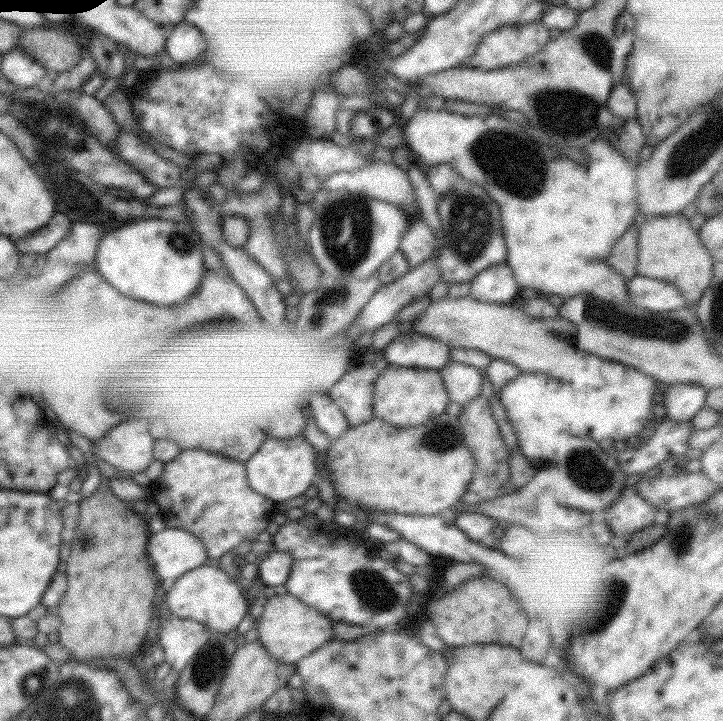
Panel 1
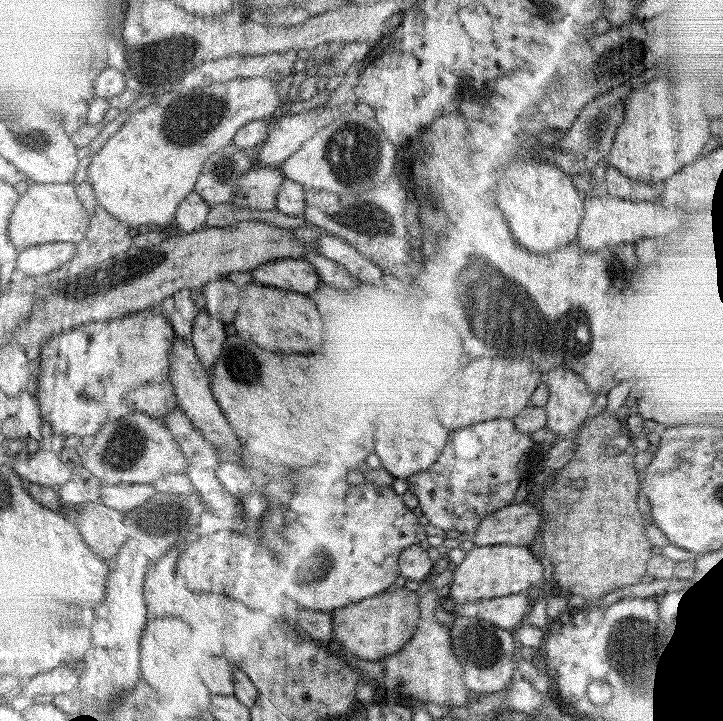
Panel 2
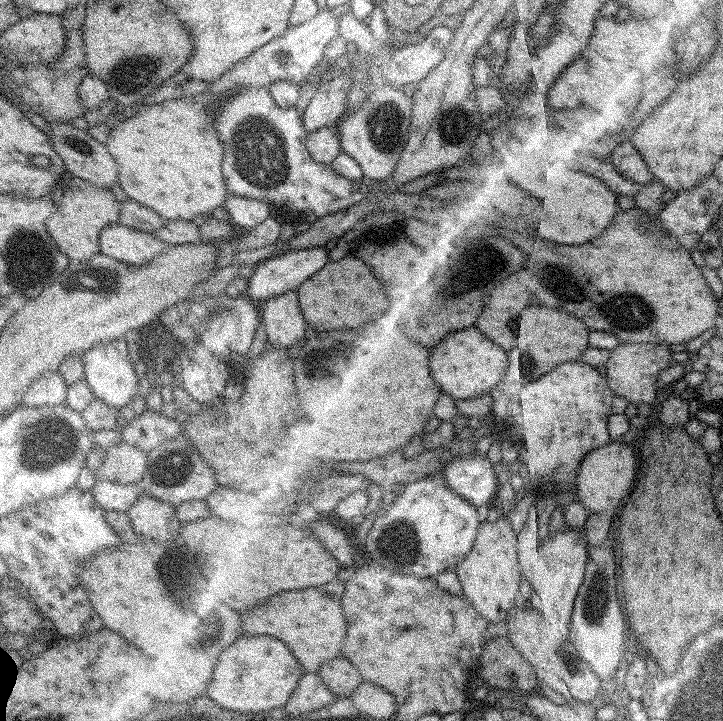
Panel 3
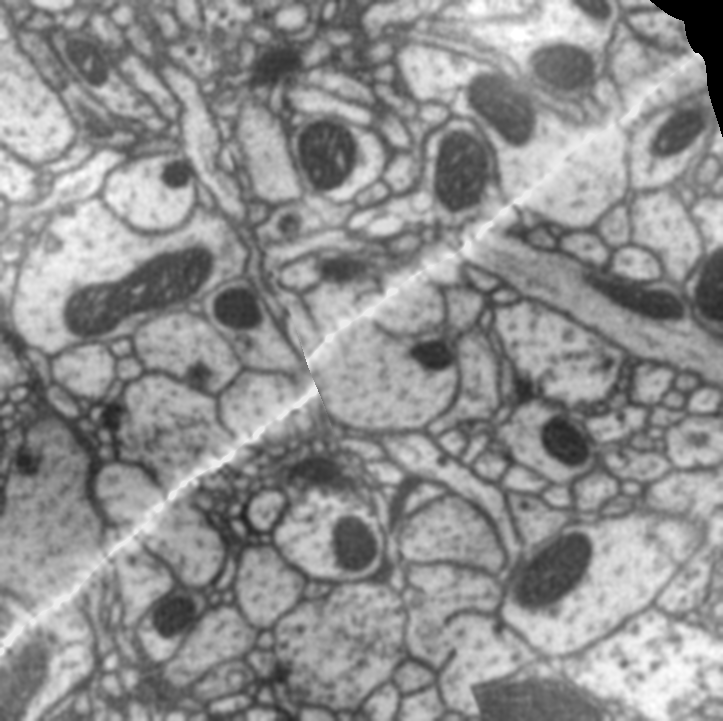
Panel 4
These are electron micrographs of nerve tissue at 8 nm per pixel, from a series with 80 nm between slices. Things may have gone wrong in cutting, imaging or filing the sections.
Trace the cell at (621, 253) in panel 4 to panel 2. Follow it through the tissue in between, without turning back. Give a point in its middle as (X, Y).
(40, 259)

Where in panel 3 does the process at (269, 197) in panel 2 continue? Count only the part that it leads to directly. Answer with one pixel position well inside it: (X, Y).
(323, 146)

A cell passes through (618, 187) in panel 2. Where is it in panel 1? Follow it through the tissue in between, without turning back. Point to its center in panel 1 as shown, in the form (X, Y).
(47, 238)

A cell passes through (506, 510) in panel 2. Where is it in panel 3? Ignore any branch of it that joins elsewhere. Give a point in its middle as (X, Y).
(602, 479)

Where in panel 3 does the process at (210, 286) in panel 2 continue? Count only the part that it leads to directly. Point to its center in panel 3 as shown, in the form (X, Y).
(282, 321)

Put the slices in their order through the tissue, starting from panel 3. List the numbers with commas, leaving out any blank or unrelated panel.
3, 4, 1, 2

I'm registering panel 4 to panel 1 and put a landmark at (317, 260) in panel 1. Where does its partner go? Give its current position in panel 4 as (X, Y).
(293, 169)

